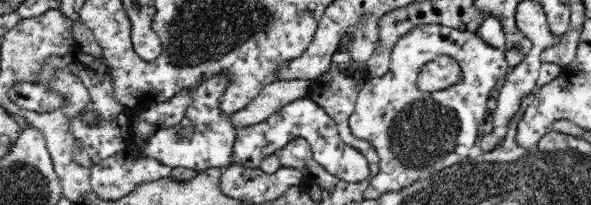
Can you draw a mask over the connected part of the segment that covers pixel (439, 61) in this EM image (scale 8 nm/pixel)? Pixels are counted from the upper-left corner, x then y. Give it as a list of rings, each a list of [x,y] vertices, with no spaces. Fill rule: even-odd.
[[[445,54],[423,64],[416,83],[423,92],[430,93],[451,87],[461,75],[462,70],[457,61]]]

